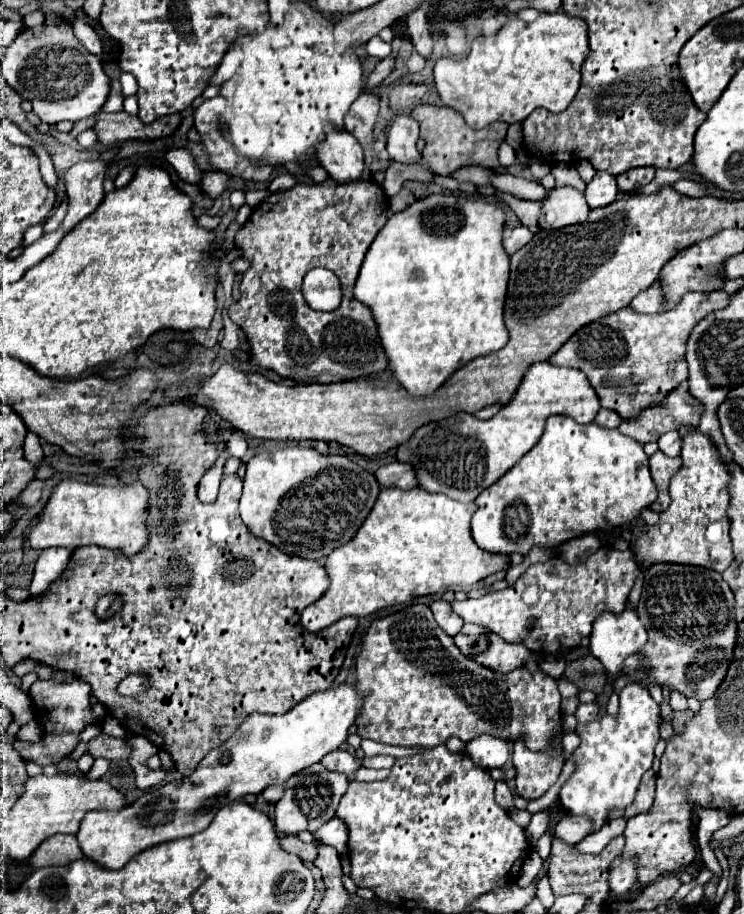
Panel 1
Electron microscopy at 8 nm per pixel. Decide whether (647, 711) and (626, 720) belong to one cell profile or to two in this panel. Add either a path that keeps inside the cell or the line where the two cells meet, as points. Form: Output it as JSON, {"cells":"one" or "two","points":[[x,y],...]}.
{"cells":"one","points":[[637,716]]}

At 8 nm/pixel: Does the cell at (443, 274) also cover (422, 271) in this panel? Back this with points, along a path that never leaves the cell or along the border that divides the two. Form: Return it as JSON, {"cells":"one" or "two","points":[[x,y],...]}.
{"cells":"one","points":[[439,260]]}

